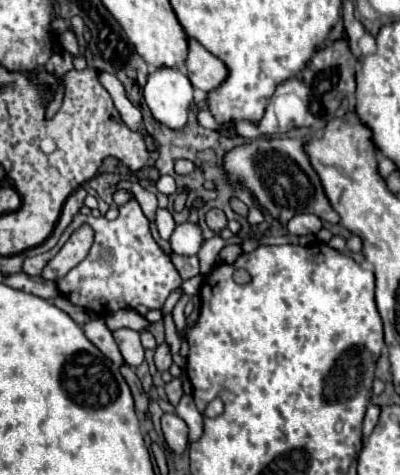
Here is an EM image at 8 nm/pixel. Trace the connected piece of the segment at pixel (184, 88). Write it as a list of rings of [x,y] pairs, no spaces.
[[[158,69],[150,73],[144,99],[156,121],[182,131],[194,109],[194,87],[184,69]]]

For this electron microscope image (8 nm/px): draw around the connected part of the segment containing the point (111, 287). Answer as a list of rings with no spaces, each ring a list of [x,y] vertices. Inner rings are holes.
[[[130,199],[128,203],[120,205],[120,215],[114,221],[108,221],[106,217],[76,215],[70,227],[62,233],[58,245],[46,253],[28,257],[22,265],[22,271],[28,275],[40,275],[46,263],[82,225],[90,225],[94,229],[94,245],[82,263],[78,263],[60,281],[56,281],[60,293],[74,305],[102,317],[112,315],[120,309],[136,309],[138,305],[146,305],[148,309],[162,309],[170,291],[182,285],[182,277],[178,269],[152,239],[148,219],[144,217],[136,199]]]

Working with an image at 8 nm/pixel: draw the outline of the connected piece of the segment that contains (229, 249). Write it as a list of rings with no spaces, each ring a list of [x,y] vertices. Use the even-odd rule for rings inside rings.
[[[226,245],[226,247],[222,249],[222,253],[220,253],[220,261],[222,261],[222,263],[230,263],[230,265],[232,265],[240,255],[242,255],[240,245]]]

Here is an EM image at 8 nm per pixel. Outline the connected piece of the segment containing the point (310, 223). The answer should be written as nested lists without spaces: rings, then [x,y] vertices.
[[[296,215],[288,221],[288,231],[292,235],[316,235],[322,229],[322,221],[316,215]]]

